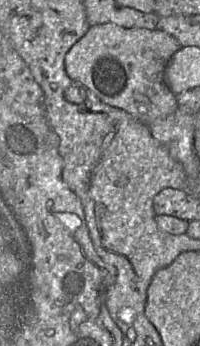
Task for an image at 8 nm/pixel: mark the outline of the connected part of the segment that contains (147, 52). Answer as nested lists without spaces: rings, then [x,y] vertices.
[[[112,23],[90,26],[65,56],[65,71],[68,76],[92,91],[102,102],[119,108],[137,120],[150,125],[176,111],[176,95],[165,81],[167,63],[181,48],[179,42],[170,34],[158,29],[128,29]]]

